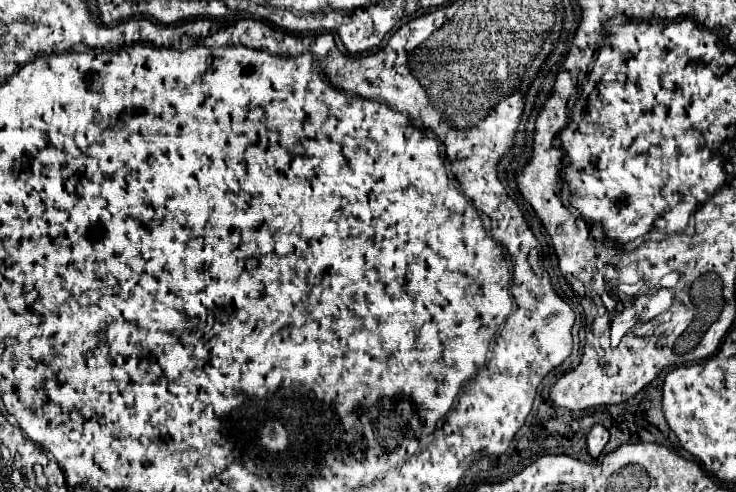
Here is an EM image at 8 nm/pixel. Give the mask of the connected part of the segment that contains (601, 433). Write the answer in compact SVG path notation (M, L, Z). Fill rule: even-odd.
M601 424L593 426L591 432L587 434L587 450L589 450L589 454L591 454L593 458L599 458L601 450L605 448L607 442L609 442L609 432L607 432L607 428L601 426Z

